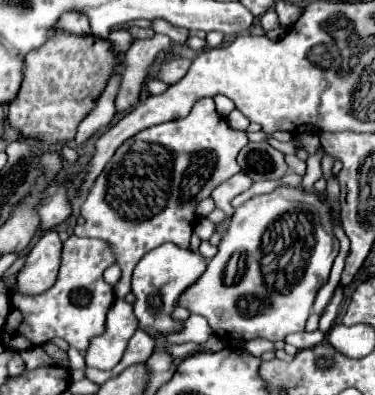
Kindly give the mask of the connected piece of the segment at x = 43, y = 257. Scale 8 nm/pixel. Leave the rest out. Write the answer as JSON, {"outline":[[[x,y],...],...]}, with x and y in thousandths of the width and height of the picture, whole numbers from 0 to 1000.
{"outline":[[[147,582],[120,587],[72,648],[72,663],[45,699],[45,724],[61,744],[109,744],[152,704],[163,608]]]}

